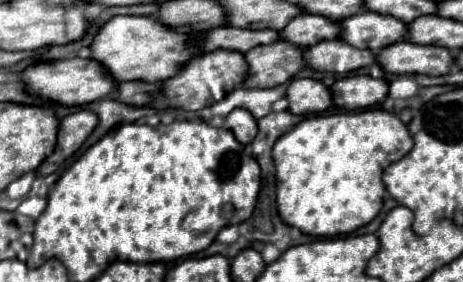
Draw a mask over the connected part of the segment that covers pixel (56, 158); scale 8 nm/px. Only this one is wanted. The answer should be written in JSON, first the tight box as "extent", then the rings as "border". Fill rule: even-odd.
{"extent":[37,109,99,175],"border":[[[81,109],[77,113],[63,117],[59,125],[59,135],[57,135],[57,149],[51,157],[47,157],[41,163],[41,167],[37,169],[37,175],[55,173],[65,163],[65,159],[69,159],[83,145],[83,141],[93,133],[97,123],[99,123],[99,117],[87,109]]]}

